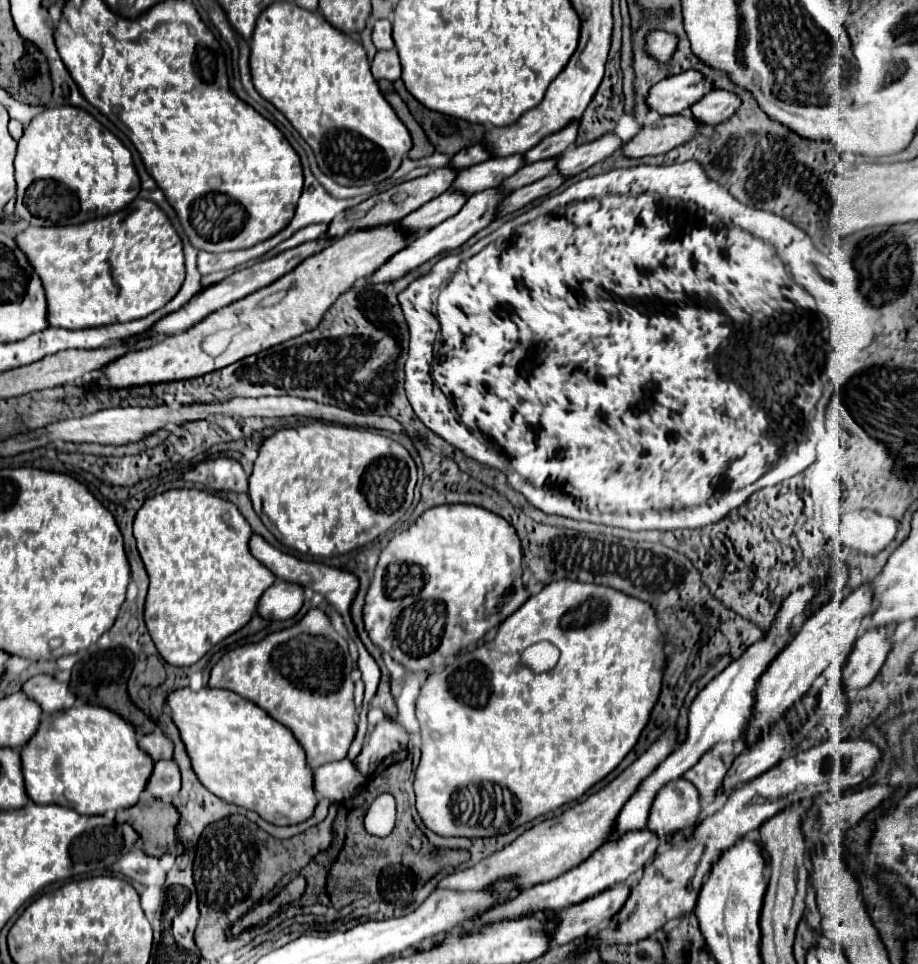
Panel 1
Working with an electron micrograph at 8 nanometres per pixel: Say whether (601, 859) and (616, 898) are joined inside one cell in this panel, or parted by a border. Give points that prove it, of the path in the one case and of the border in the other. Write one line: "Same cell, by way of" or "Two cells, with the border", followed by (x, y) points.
Two cells, with the border (557, 911), (578, 905), (580, 902), (585, 902), (588, 898), (593, 898), (596, 894), (601, 894), (604, 890), (612, 889), (612, 886), (627, 882)

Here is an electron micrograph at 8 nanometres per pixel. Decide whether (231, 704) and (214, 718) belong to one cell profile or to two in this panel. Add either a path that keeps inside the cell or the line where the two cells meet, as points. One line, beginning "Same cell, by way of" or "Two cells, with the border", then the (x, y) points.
Same cell, by way of (222, 714)

